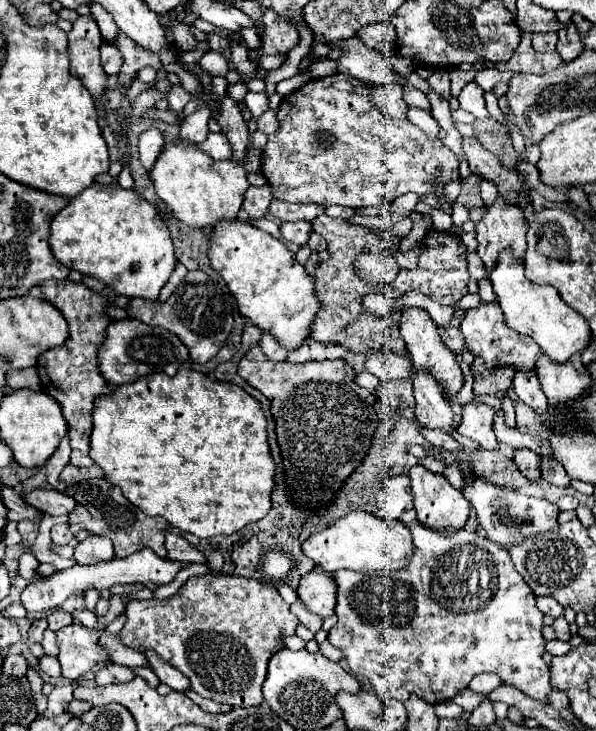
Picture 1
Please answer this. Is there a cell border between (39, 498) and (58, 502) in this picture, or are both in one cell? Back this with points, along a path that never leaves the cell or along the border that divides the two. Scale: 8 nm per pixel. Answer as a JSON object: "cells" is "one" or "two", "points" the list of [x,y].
{"cells":"one","points":[[49,495]]}

